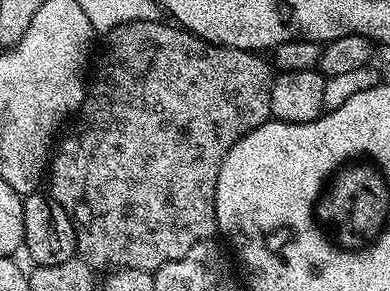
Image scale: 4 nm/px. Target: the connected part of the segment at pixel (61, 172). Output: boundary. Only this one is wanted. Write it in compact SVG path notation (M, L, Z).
M137 20L115 28L105 37L106 49L98 60L98 69L94 72L94 81L89 81L86 89L86 99L76 113L73 121L74 129L61 137L56 151L48 164L48 180L50 176L49 195L53 196L74 223L74 233L78 243L76 252L91 268L131 268L154 272L164 262L176 262L176 258L184 258L192 246L201 240L210 240L215 235L218 219L216 218L216 182L220 178L220 166L228 154L228 150L237 140L244 138L252 130L271 119L270 115L270 85L272 83L272 68L266 64L257 52L245 52L239 48L229 48L219 44L209 44L193 36L185 28L173 23L162 24L158 20Z

